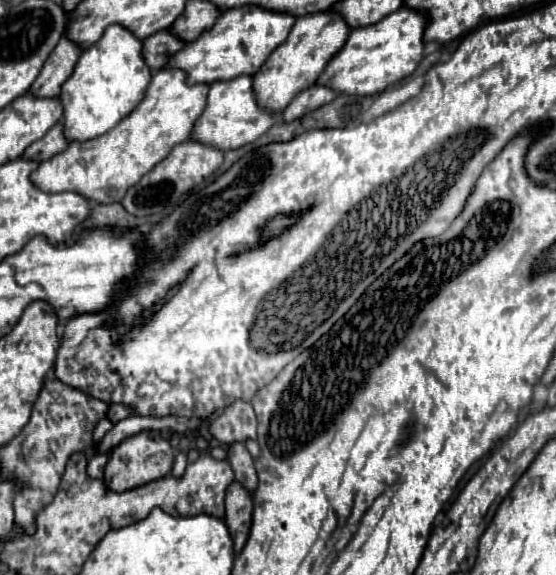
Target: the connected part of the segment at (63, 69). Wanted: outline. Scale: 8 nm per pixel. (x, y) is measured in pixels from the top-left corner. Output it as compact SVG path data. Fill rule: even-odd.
M62 36L60 44L48 56L38 78L34 80L30 94L36 96L36 98L58 98L60 86L74 72L74 66L78 62L80 54L82 54L82 50L72 40Z

